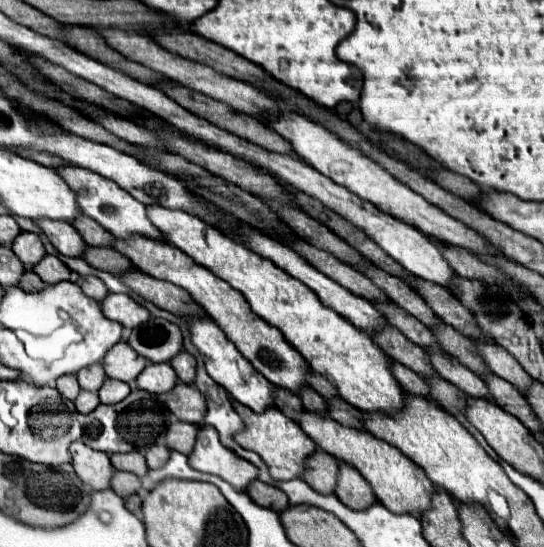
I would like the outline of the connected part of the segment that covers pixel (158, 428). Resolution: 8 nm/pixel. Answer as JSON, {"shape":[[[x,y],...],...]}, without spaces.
{"shape":[[[133,390],[119,404],[99,404],[91,414],[83,416],[83,442],[101,452],[145,452],[155,444],[155,436],[159,436],[167,426],[169,414],[165,404],[143,390]]]}

